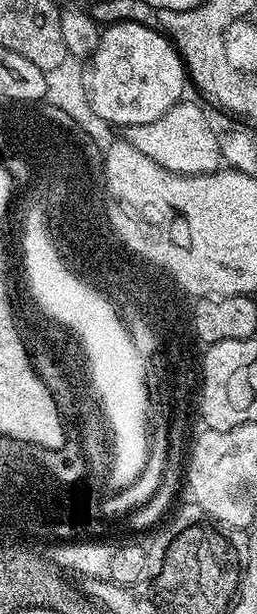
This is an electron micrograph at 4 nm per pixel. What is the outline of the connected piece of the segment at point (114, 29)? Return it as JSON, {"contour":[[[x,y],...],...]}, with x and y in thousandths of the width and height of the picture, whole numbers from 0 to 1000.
{"contour":[[[525,34],[420,39],[389,50],[377,81],[346,93],[323,119],[323,138],[339,143],[339,158],[362,179],[424,205],[467,202],[479,212],[560,202],[611,199],[677,171],[716,161],[712,148],[735,143],[728,112],[677,72],[580,41],[541,41]]]}

